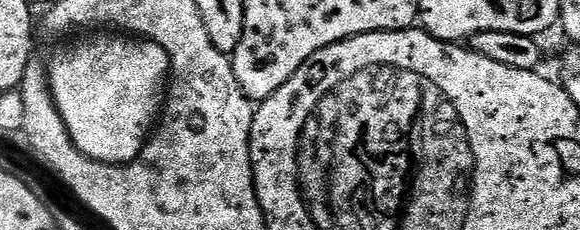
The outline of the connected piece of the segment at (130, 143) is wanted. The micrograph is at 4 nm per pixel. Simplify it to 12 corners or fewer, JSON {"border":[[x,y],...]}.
{"border":[[96,37],[47,62],[70,139],[126,165],[158,125],[168,56]]}

